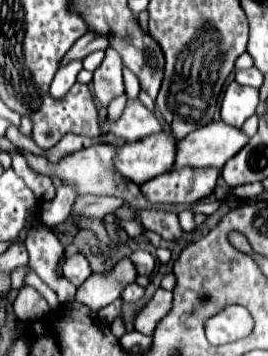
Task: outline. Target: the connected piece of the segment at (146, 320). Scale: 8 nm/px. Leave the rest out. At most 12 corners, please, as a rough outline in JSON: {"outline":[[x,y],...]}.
{"outline":[[158,289],[136,313],[134,329],[152,335],[170,311],[172,291]]}

